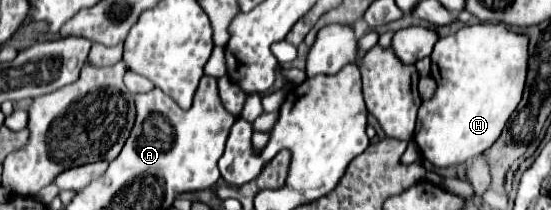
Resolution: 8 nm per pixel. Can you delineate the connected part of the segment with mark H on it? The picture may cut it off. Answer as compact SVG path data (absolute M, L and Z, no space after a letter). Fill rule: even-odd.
M503 23L465 25L435 43L431 77L437 81L437 89L429 101L421 103L413 137L427 161L435 167L463 165L499 139L523 97L529 65L527 47L529 37L509 31Z

